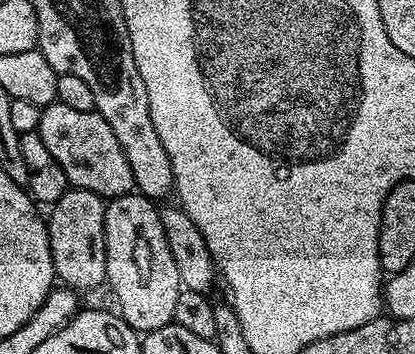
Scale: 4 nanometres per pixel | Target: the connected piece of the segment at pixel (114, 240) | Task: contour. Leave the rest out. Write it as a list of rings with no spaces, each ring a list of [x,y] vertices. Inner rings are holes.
[[[121,195],[106,203],[106,283],[114,290],[117,314],[139,333],[155,331],[174,322],[176,297],[183,285],[172,261],[172,249],[164,237],[159,208],[146,196]],[[155,207],[155,208],[154,208]]]

